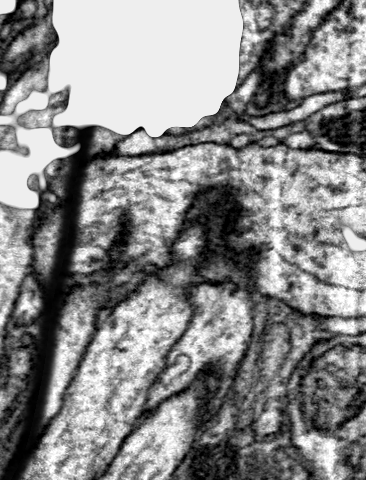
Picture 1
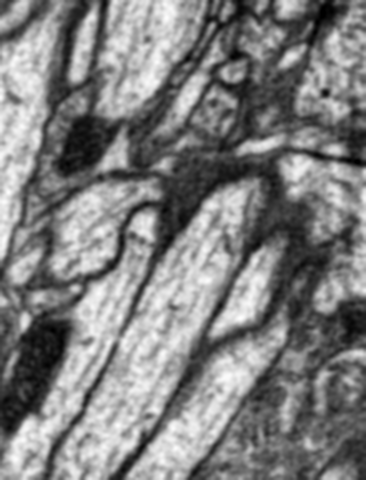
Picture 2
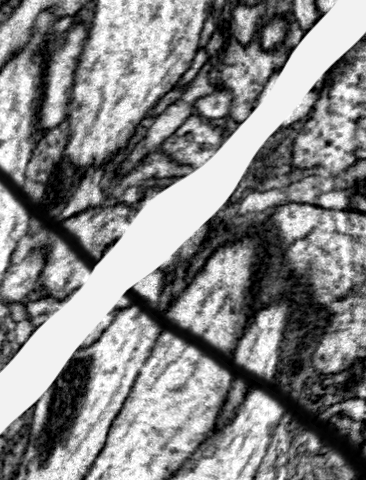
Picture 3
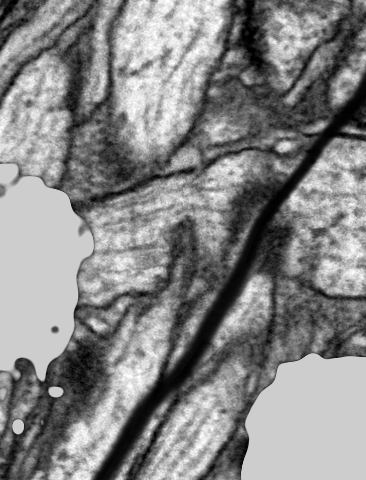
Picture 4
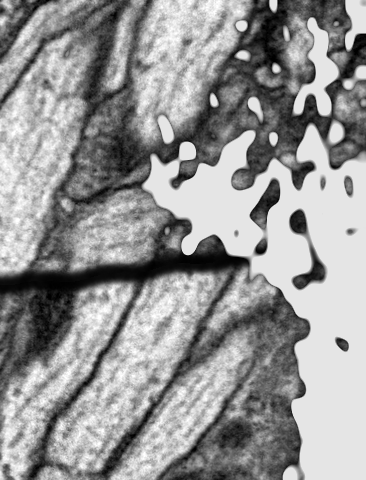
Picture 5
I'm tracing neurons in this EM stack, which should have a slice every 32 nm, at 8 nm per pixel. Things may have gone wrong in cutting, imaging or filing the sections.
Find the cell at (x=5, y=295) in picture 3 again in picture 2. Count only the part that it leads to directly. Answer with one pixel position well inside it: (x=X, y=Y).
(x=20, y=270)

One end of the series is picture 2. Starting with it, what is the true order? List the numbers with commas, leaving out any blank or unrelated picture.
2, 3, 5, 4, 1

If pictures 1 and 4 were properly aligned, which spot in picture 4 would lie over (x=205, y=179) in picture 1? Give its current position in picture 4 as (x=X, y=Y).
(x=250, y=185)

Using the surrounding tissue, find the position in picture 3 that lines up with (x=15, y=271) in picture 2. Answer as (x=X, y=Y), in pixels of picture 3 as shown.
(x=14, y=281)

